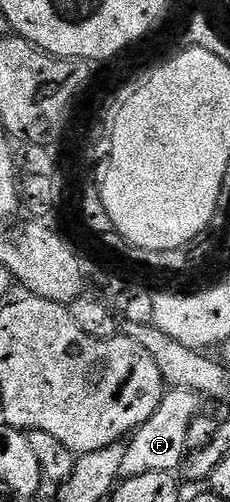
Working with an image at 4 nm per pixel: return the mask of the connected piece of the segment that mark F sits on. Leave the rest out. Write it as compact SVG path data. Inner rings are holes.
M166 389L159 408L155 408L153 415L140 428L134 430L124 443L120 477L143 476L143 472L176 471L176 466L178 469L187 457L187 428L199 413L197 402L199 403L198 395L191 390Z

